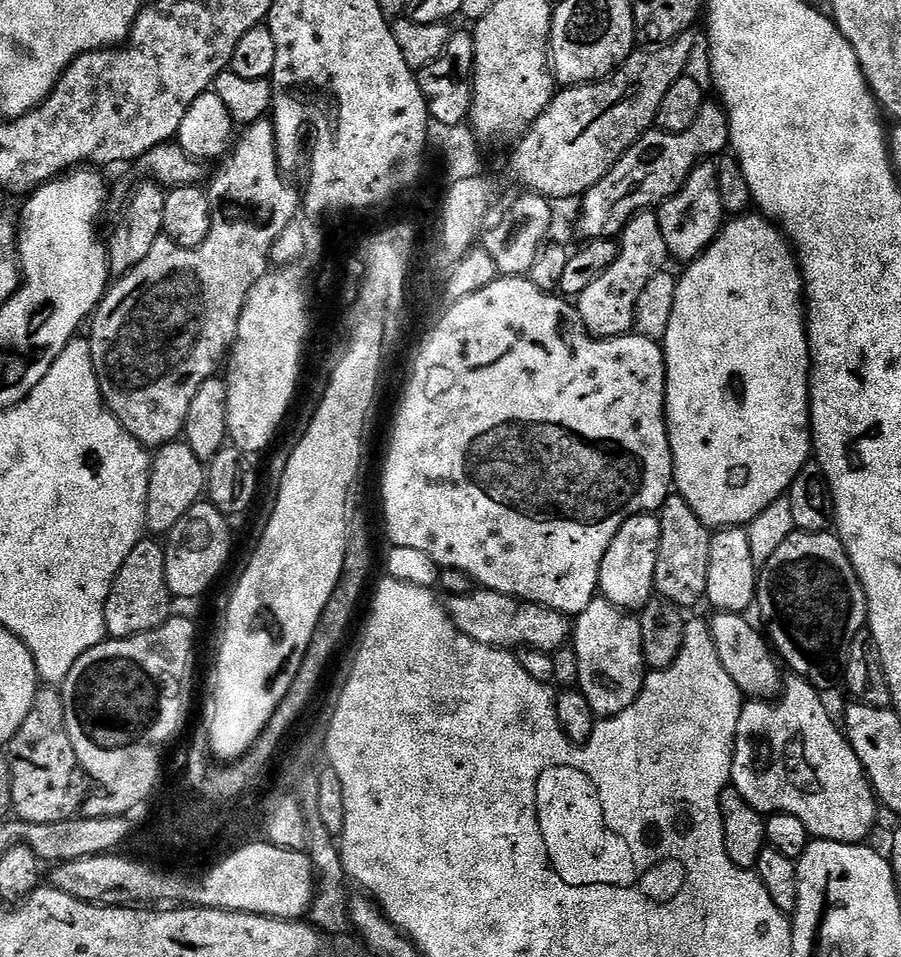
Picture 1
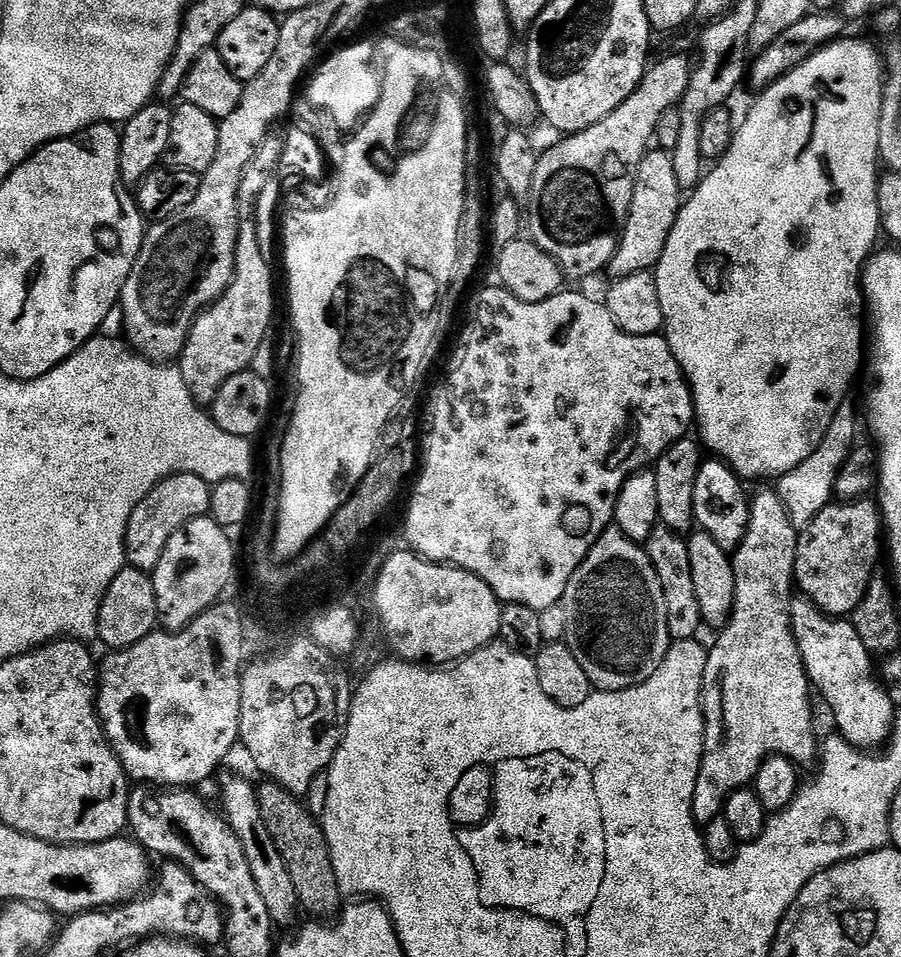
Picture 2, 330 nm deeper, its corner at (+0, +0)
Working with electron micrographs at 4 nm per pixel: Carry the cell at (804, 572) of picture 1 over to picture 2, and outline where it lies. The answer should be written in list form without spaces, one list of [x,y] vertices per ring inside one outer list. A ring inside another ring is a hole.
[[[871,499],[829,503],[808,526],[798,532],[795,587],[826,615],[837,618],[851,617],[858,602],[862,602],[866,594],[866,586],[873,576],[877,575],[876,563],[879,562],[880,556],[882,560],[883,532],[884,517]]]

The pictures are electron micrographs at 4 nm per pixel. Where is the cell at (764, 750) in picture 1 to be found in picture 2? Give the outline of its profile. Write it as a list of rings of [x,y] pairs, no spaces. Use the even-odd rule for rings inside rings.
[[[764,488],[757,496],[753,495],[750,500],[750,526],[746,526],[746,538],[742,538],[742,546],[738,546],[732,556],[734,566],[734,610],[732,618],[725,628],[719,629],[716,645],[708,648],[708,661],[706,662],[706,674],[702,682],[703,707],[707,709],[707,745],[706,754],[701,758],[700,779],[694,789],[693,818],[697,822],[707,822],[717,819],[718,813],[724,807],[724,801],[731,792],[740,788],[749,787],[750,782],[755,781],[756,772],[762,766],[767,756],[788,756],[798,766],[805,766],[818,752],[818,740],[812,733],[812,696],[814,689],[808,678],[808,671],[804,668],[802,654],[798,650],[798,642],[792,633],[792,602],[794,599],[794,581],[796,578],[796,555],[798,554],[798,531],[792,525],[790,514],[782,502],[782,498],[776,490]]]

